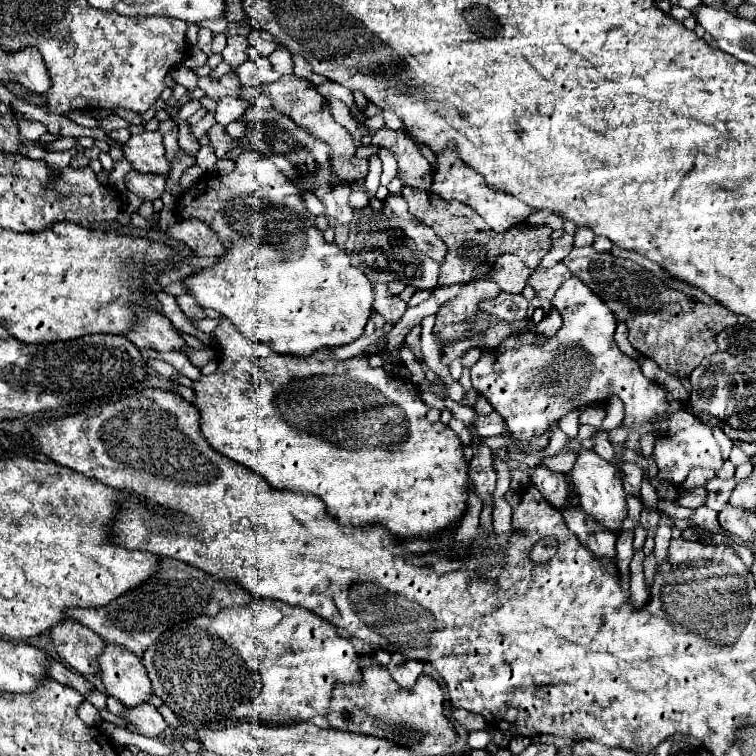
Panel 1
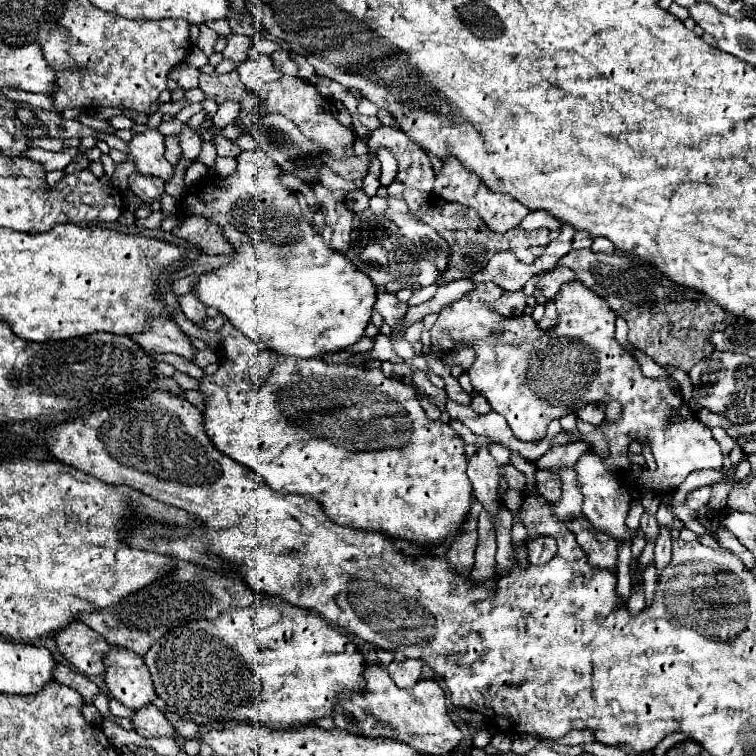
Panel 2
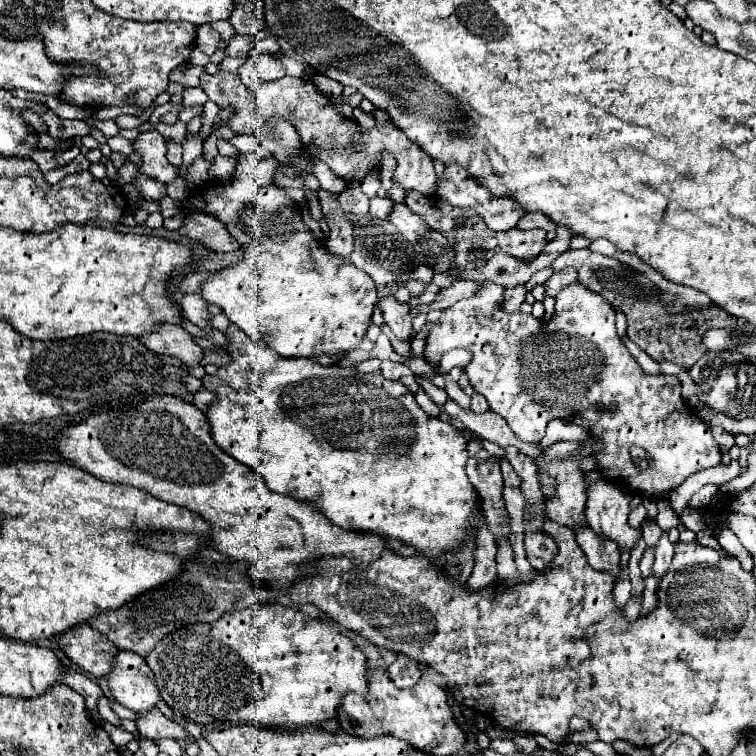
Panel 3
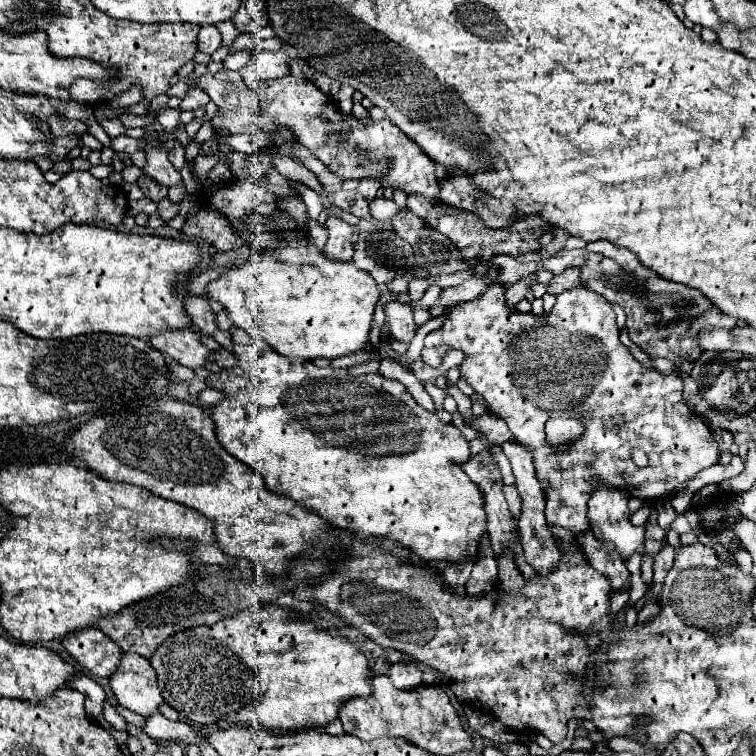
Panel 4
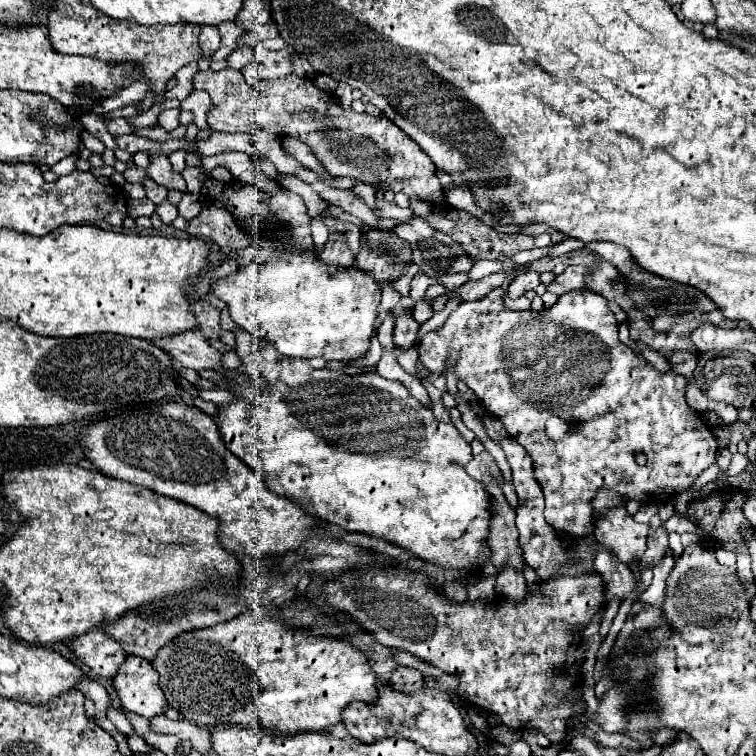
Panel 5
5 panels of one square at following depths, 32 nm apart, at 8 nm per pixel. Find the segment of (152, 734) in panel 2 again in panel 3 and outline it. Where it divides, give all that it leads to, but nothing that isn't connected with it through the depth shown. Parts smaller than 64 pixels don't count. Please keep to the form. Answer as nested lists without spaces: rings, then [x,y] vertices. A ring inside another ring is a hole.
[[[154,708],[148,714],[140,716],[138,730],[146,738],[154,738],[154,740],[158,740],[158,738],[174,738],[174,740],[186,742],[186,744],[194,742],[194,738],[186,732],[186,728],[182,724],[168,720],[158,708]]]

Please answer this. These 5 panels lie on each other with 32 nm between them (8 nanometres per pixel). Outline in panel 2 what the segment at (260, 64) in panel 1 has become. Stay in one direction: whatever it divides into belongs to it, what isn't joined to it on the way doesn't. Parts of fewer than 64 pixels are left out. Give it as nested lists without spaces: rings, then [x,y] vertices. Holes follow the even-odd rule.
[[[256,56],[256,58],[248,58],[246,62],[242,62],[238,66],[238,74],[240,80],[248,86],[254,88],[258,82],[274,82],[278,78],[282,78],[284,74],[276,68],[276,64],[272,62],[270,56]]]

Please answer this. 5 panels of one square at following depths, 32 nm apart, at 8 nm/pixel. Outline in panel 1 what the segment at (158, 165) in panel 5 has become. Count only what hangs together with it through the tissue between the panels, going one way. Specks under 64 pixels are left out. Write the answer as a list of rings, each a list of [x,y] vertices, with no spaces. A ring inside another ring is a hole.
[[[142,132],[142,134],[132,136],[124,144],[124,156],[126,156],[126,160],[132,162],[134,170],[138,170],[138,172],[162,174],[162,176],[170,174],[170,162],[164,158],[164,144],[162,144],[162,134],[160,132]]]

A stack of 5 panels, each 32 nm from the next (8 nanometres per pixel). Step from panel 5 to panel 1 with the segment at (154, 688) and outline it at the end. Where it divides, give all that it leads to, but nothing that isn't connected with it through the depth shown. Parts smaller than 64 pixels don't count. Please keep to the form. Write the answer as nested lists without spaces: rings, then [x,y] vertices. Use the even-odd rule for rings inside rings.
[[[106,644],[100,654],[100,676],[114,698],[134,708],[152,698],[152,684],[142,660],[116,644]]]

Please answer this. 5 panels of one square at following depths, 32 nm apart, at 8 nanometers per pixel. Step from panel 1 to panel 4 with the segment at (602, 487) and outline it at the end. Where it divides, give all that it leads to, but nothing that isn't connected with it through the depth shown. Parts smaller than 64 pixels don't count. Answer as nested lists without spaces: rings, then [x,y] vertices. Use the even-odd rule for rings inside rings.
[[[596,488],[592,492],[590,502],[588,502],[588,508],[590,508],[588,518],[592,522],[594,536],[600,542],[610,542],[624,562],[628,562],[628,558],[644,546],[644,534],[646,534],[646,526],[634,526],[628,520],[630,518],[630,512],[628,512],[628,506],[626,506],[628,498],[630,496],[624,496],[624,492],[616,492],[614,488]]]

